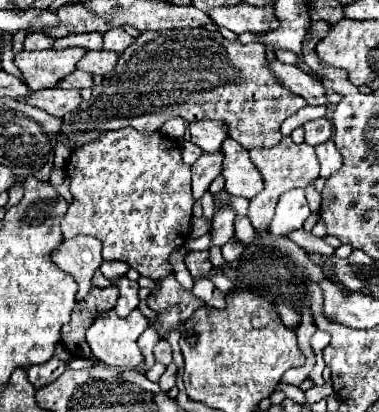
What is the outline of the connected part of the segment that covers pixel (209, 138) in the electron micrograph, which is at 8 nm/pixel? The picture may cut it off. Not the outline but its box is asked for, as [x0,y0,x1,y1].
[188,120,228,152]

